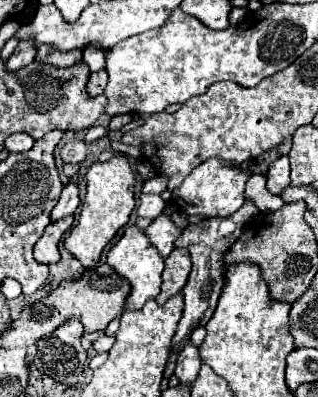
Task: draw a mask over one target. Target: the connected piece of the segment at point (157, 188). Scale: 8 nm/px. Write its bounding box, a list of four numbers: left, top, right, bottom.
[142,174,168,195]

